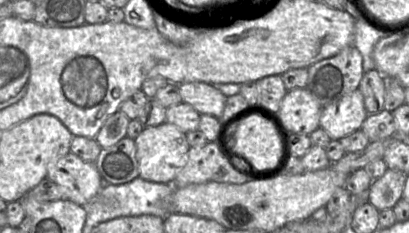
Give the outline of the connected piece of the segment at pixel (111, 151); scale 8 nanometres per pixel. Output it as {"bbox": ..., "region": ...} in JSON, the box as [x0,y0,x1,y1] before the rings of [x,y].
{"bbox":[94,136,139,184],"region":[[[126,136],[115,145],[102,148],[94,164],[104,184],[131,182],[139,177],[135,141]]]}

